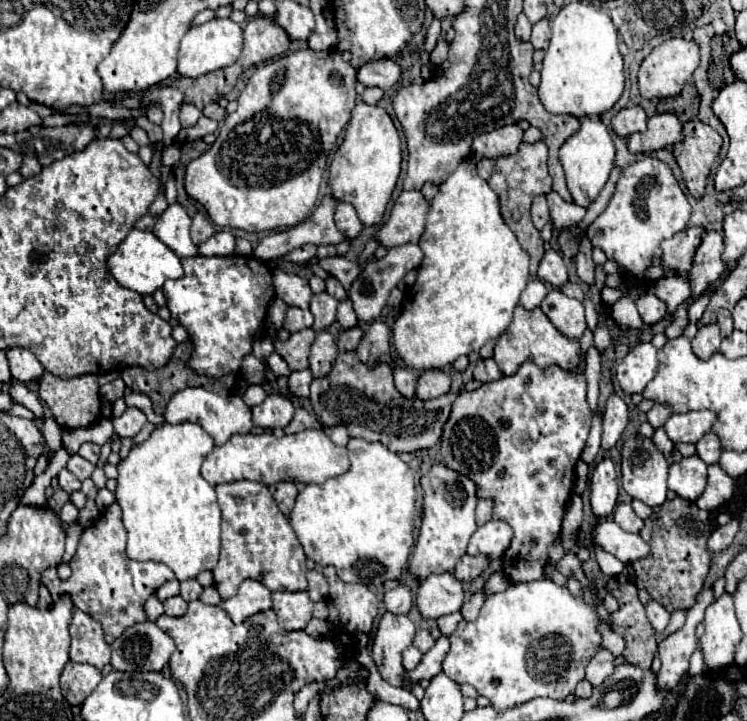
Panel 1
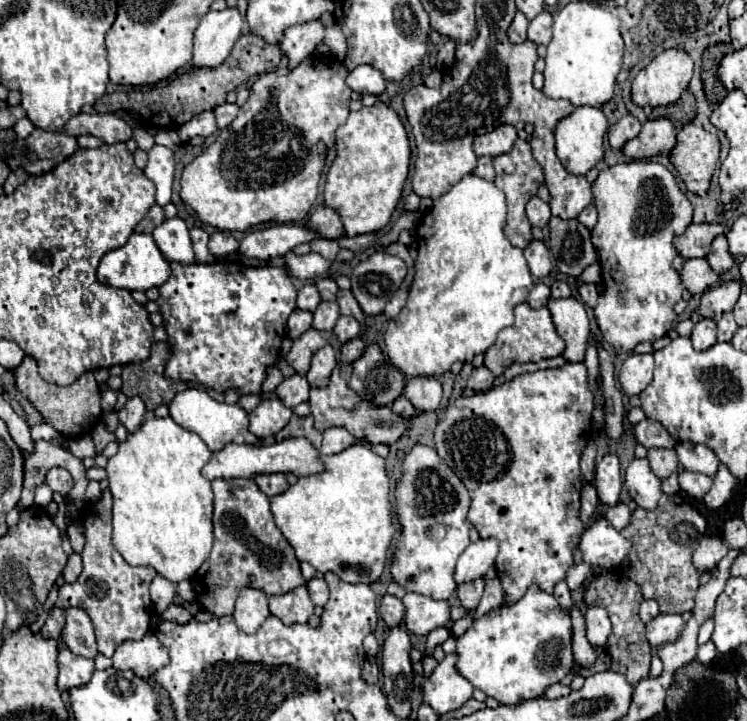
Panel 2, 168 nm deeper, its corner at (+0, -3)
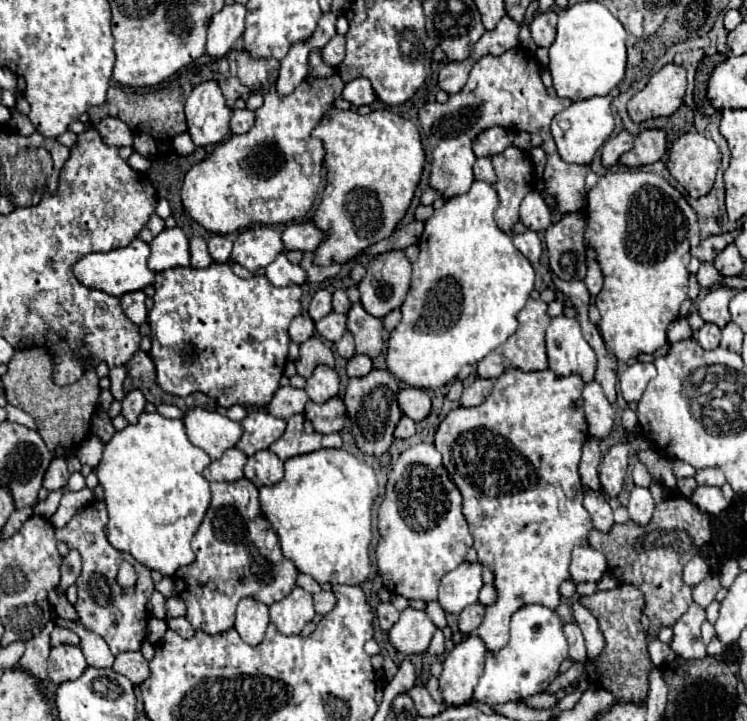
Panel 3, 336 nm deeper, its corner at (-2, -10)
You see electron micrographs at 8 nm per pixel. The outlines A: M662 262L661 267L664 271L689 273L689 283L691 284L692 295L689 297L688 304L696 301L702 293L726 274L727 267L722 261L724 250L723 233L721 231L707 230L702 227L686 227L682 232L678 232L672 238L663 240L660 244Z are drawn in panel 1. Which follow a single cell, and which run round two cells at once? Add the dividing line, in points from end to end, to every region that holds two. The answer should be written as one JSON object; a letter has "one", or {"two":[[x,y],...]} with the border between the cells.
{"A":{"two":[[705,231],[695,248],[689,272]]}}

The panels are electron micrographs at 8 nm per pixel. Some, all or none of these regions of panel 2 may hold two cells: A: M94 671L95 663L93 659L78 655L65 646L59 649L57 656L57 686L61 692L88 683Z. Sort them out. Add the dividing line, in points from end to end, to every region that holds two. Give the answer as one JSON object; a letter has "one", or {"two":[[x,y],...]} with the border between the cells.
{"A":"one"}

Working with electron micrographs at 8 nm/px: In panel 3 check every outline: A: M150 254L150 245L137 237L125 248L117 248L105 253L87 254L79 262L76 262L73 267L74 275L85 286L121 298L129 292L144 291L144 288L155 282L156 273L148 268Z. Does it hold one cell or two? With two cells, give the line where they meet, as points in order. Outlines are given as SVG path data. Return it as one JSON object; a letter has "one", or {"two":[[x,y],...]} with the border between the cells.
{"A":"one"}

